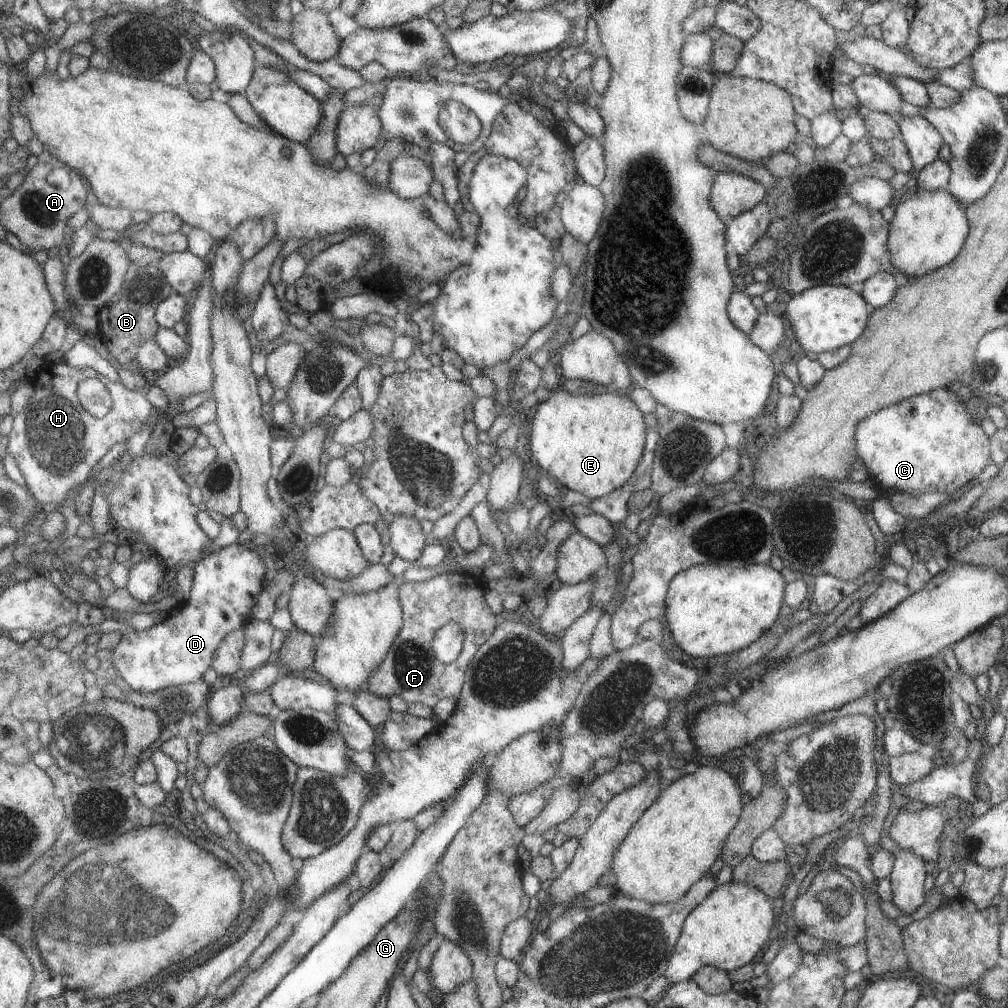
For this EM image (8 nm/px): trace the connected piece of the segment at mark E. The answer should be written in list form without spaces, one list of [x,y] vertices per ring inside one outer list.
[[[558,387],[552,391],[552,396],[546,402],[534,408],[531,417],[529,459],[537,462],[554,481],[592,501],[614,492],[616,488],[628,482],[643,456],[646,426],[642,412],[627,394],[612,394],[606,391],[598,395],[578,395],[564,392]]]

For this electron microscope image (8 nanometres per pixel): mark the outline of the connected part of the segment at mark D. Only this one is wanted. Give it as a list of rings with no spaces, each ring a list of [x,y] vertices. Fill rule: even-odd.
[[[244,543],[232,544],[214,554],[209,555],[206,560],[196,565],[196,580],[192,596],[186,604],[175,603],[172,616],[144,631],[123,631],[121,641],[115,649],[114,666],[117,673],[131,686],[131,689],[144,692],[154,693],[158,690],[168,687],[191,684],[198,680],[203,680],[204,674],[213,668],[216,650],[224,638],[230,634],[246,628],[248,622],[253,620],[252,610],[258,604],[262,592],[265,592],[266,574],[268,566],[266,560],[261,554],[251,550]]]

